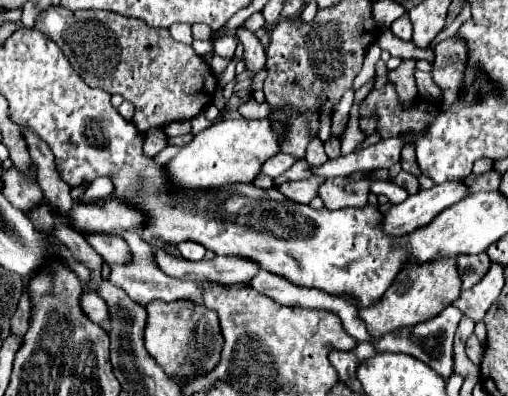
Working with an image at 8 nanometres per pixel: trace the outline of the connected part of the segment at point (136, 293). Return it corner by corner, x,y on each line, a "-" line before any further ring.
117,232
129,245
129,249
135,253
135,259
129,265
115,265
111,269
111,277
109,281
119,285
121,289
125,289
125,293
139,305
147,305
155,299
161,299
165,303
171,301
193,301
203,305
203,285
197,285
195,281
181,281
181,279
173,279
169,275
165,275
161,269
157,269
157,265
153,263
153,247
149,247
139,233
134,232

